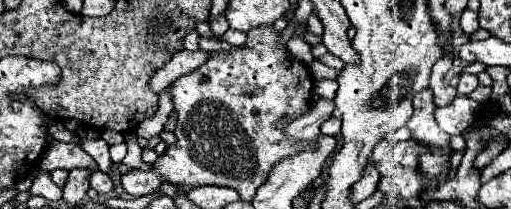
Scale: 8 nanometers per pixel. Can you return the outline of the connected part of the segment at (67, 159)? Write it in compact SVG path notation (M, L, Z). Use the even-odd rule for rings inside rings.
M49 138L49 146L43 152L43 156L41 156L39 168L47 170L47 172L51 172L55 168L63 168L63 170L73 170L73 168L99 170L95 160L81 146L57 142L53 138Z

